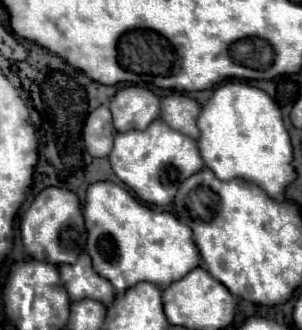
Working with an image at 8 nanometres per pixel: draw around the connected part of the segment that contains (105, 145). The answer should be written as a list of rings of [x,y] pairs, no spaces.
[[[100,105],[86,119],[84,145],[92,157],[108,157],[112,151],[112,141],[114,141],[114,127],[110,109],[106,105]]]

